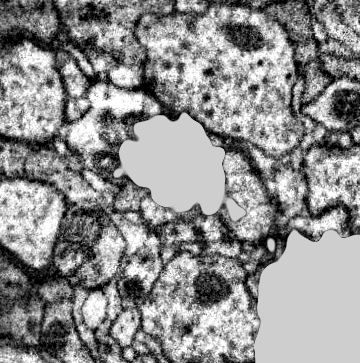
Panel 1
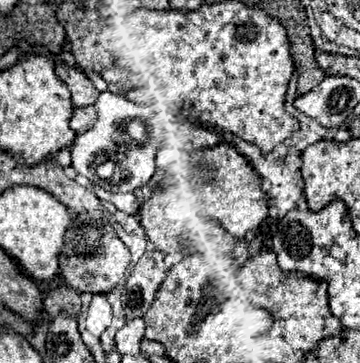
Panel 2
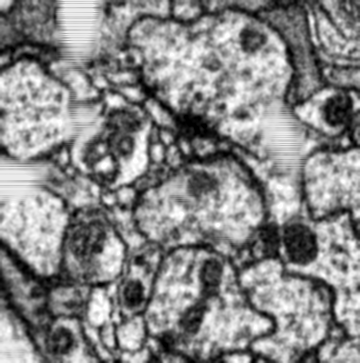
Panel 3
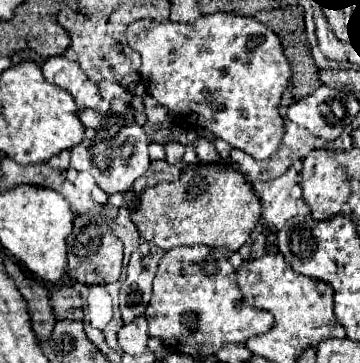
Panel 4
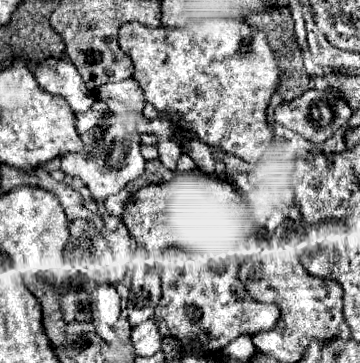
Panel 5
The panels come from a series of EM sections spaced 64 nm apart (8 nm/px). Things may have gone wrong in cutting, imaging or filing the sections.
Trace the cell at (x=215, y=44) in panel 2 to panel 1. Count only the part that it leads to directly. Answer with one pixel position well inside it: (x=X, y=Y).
(x=233, y=70)

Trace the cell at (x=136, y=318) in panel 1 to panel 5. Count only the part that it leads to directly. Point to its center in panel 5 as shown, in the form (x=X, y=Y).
(x=146, y=339)

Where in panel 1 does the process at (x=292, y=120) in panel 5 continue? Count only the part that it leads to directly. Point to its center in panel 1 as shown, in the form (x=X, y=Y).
(x=344, y=100)

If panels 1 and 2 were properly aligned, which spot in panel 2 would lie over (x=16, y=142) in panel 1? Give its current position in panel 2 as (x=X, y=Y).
(x=18, y=149)

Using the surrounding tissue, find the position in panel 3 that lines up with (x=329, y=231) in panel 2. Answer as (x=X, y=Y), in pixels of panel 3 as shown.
(x=331, y=238)

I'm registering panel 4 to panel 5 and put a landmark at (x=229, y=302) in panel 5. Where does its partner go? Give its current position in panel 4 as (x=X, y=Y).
(x=221, y=303)

